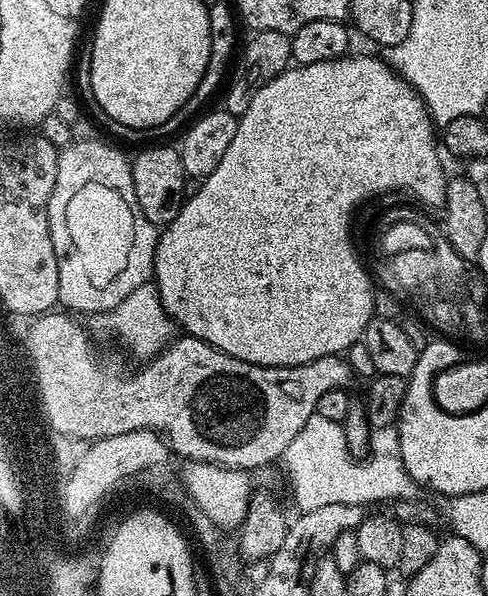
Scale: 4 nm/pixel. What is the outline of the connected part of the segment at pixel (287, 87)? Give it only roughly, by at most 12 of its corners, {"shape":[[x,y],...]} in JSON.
{"shape":[[390,62],[288,66],[160,230],[172,324],[258,367],[377,311],[363,195],[446,200]]}

